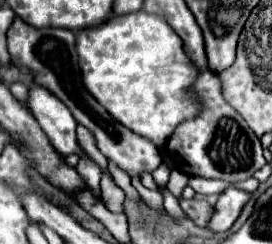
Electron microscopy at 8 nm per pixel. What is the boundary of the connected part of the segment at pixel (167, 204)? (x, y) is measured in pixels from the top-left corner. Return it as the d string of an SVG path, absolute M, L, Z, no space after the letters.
M158 186L158 188L160 188L160 194L164 196L164 208L166 208L166 212L168 212L170 216L174 216L174 218L182 218L184 212L182 212L178 200L170 194L170 190L168 190L166 186Z

